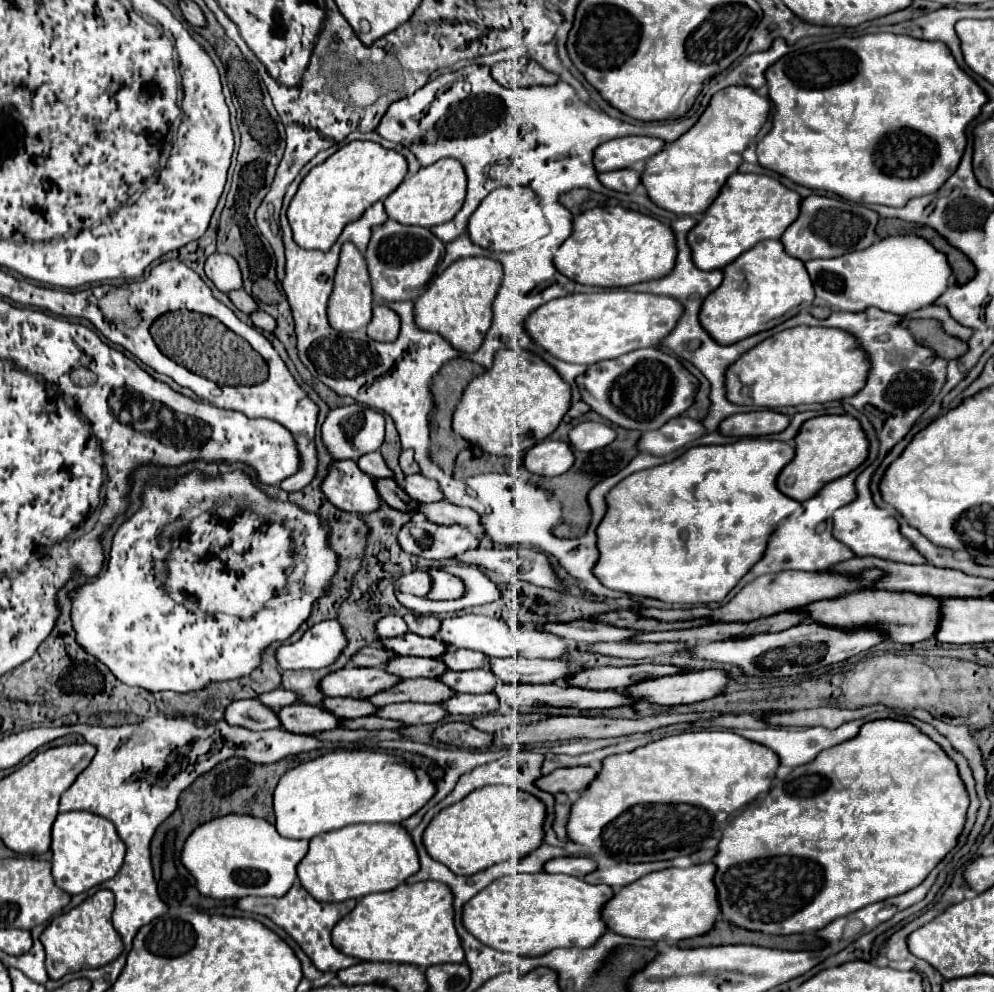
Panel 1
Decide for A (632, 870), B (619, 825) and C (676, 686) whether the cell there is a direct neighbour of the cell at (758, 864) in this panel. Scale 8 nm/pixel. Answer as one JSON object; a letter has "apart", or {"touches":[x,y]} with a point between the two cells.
{"A":"apart","B":{"touches":[726,822]},"C":"apart"}

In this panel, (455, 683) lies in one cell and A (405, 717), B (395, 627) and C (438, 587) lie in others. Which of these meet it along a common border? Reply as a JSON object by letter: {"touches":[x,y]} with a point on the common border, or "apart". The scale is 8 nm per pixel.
{"A":"apart","B":"apart","C":"apart"}

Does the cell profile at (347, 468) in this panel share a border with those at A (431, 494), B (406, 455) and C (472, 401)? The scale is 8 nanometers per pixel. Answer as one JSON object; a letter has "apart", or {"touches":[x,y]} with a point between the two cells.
{"A":"apart","B":"apart","C":"apart"}

